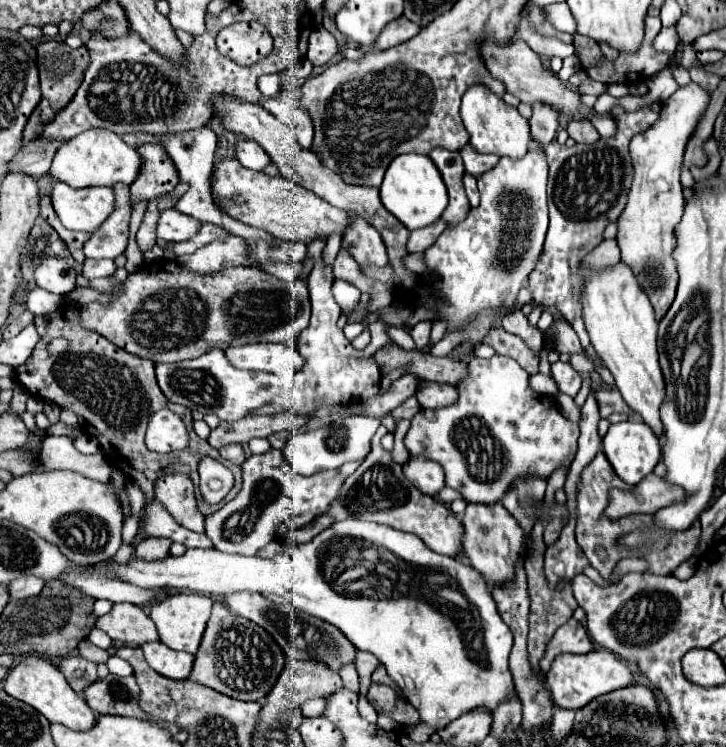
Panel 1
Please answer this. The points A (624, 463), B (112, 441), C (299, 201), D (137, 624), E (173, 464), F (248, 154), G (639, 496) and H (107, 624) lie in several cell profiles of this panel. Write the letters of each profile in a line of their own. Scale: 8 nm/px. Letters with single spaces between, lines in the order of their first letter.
A
B E
C
D H
F
G

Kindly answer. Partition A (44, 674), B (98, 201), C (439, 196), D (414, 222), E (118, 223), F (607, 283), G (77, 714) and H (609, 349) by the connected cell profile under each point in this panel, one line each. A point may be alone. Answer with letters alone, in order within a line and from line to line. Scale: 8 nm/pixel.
A G
B
C D
E
F H

